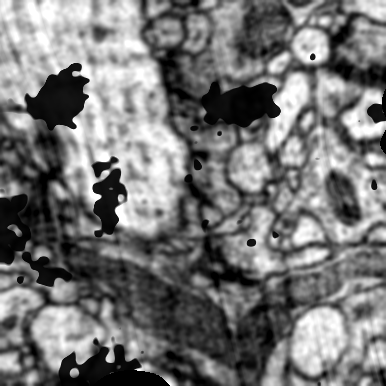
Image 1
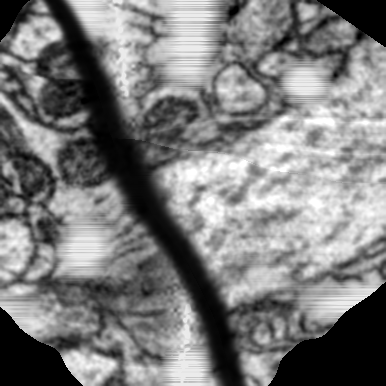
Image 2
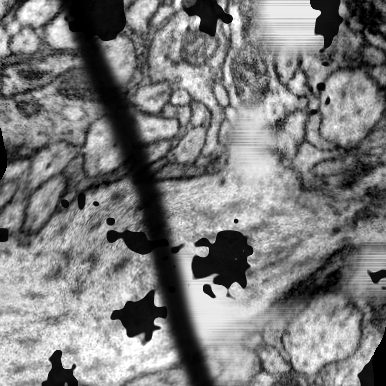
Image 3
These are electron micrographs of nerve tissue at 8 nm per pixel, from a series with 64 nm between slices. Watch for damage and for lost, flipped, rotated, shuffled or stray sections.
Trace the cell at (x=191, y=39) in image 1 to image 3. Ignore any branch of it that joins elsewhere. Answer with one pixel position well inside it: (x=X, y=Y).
(x=55, y=158)

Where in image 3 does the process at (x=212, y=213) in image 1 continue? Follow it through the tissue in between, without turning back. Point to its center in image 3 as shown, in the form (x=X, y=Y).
(x=188, y=151)

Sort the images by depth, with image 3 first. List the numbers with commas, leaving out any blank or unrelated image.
3, 2, 1

